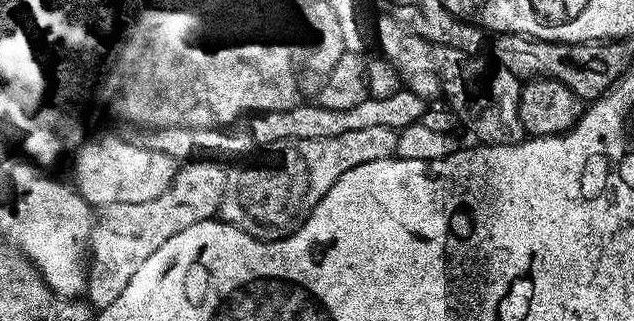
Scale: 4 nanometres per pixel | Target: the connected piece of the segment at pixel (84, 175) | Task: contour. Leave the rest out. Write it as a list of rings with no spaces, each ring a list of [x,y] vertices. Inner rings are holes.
[[[95,140],[80,150],[75,158],[74,187],[80,196],[92,206],[116,204],[117,202],[153,202],[153,198],[161,198],[169,190],[181,167],[180,161],[169,154],[161,154],[161,150],[146,148],[142,142],[130,144],[127,140]]]

